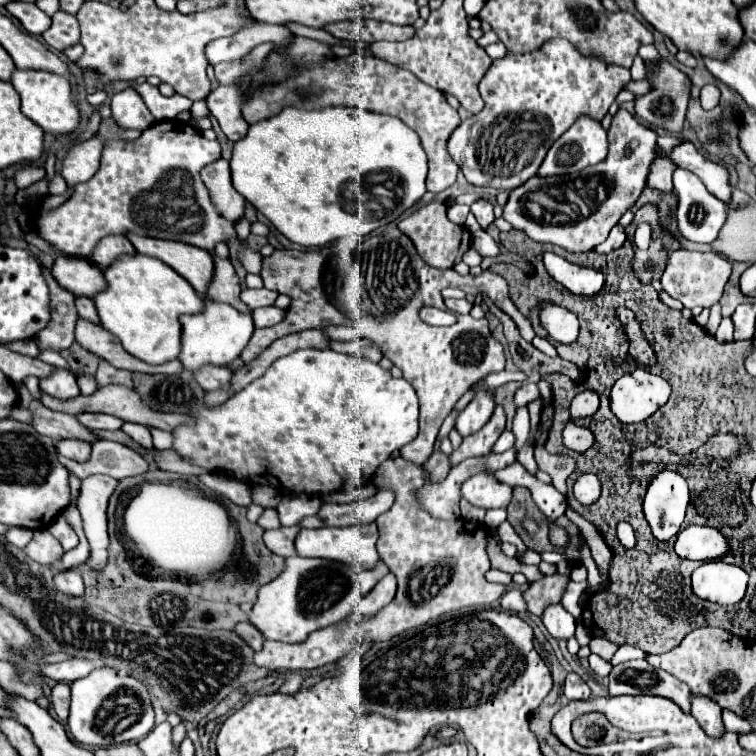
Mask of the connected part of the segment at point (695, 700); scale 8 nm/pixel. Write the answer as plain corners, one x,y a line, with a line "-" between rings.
691,694
691,714
709,736
719,736
723,732
721,708
715,700
709,700
709,696

